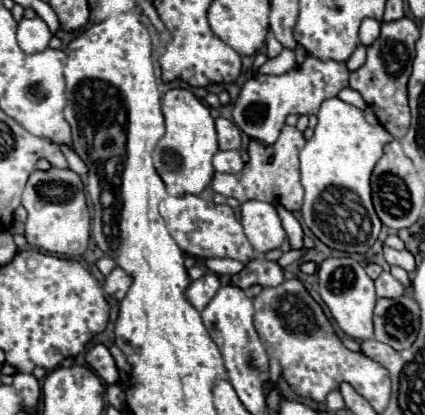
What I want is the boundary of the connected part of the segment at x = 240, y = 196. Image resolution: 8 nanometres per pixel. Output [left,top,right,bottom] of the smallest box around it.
[212,126,306,212]

